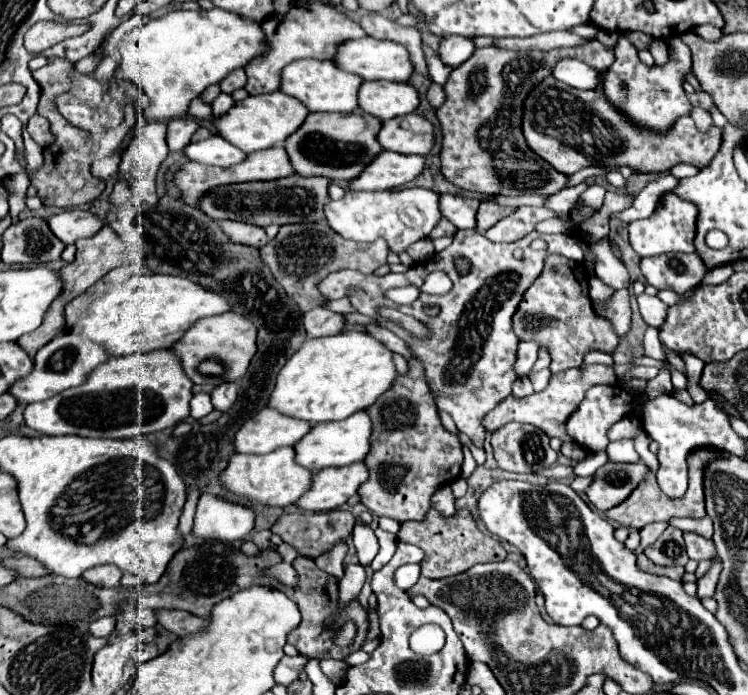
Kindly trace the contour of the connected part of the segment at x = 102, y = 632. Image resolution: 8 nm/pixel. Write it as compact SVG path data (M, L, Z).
M106 616L106 618L100 618L100 620L92 622L92 624L90 624L90 632L92 632L94 636L104 636L104 638L106 638L106 636L112 634L114 624L116 624L116 618L114 618L114 616Z

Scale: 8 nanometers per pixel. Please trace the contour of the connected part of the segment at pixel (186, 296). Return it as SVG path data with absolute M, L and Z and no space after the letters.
M170 274L130 276L124 284L114 286L102 298L92 302L82 322L82 336L108 348L110 356L152 352L172 348L196 320L230 310L232 308L226 298L218 296L218 292L210 288L194 284L192 280Z

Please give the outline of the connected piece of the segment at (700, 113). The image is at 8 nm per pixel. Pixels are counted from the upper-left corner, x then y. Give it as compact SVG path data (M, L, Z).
M692 106L690 118L694 120L694 124L696 124L700 130L708 130L708 126L712 126L710 114L708 114L704 108L700 108L700 106Z

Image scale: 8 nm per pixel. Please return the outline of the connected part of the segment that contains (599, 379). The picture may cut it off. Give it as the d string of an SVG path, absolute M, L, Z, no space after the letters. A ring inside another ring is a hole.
M590 364L584 368L572 368L560 374L554 374L550 384L546 386L546 390L542 392L534 392L526 398L516 398L516 396L508 396L506 400L502 400L492 412L486 414L486 420L482 420L482 426L488 432L494 432L496 428L504 426L506 422L520 422L520 424L532 424L540 430L544 430L548 436L556 436L562 442L574 442L570 440L570 436L566 436L566 416L570 416L570 412L574 412L574 408L578 408L578 402L582 400L582 396L590 390L590 386L596 384L606 384L606 386L616 386L618 378L612 370L612 366L604 366L604 364Z

